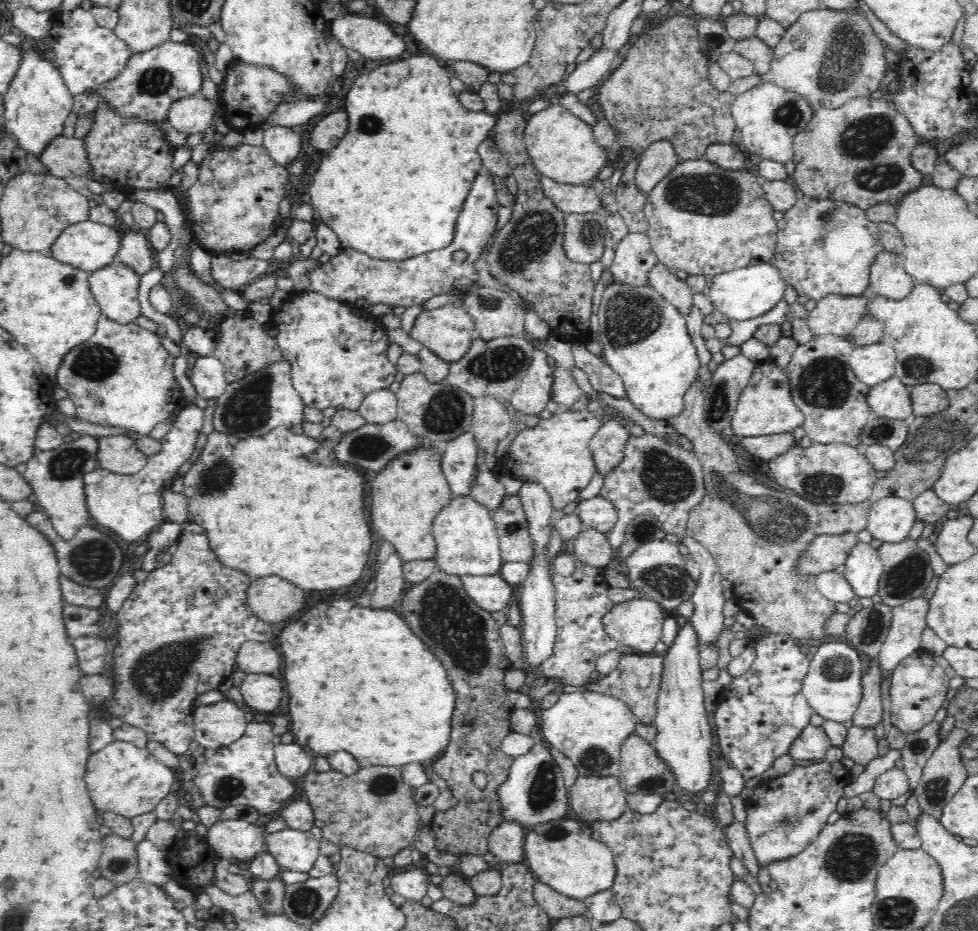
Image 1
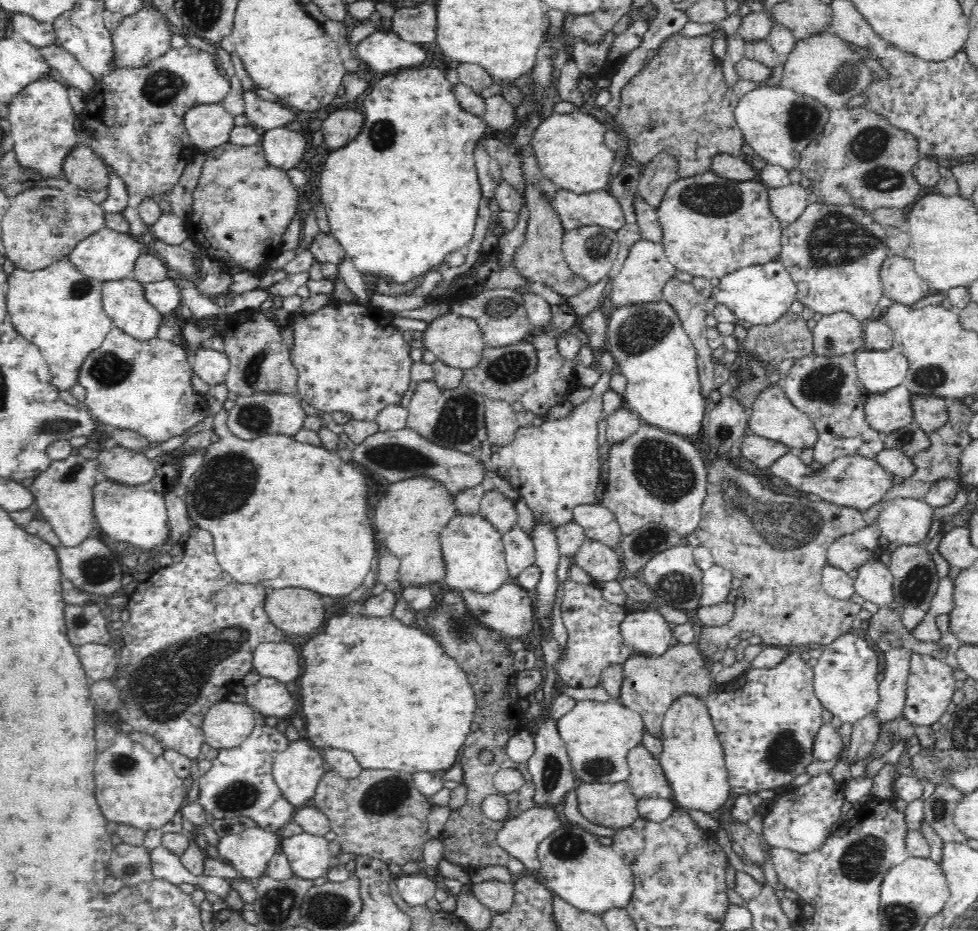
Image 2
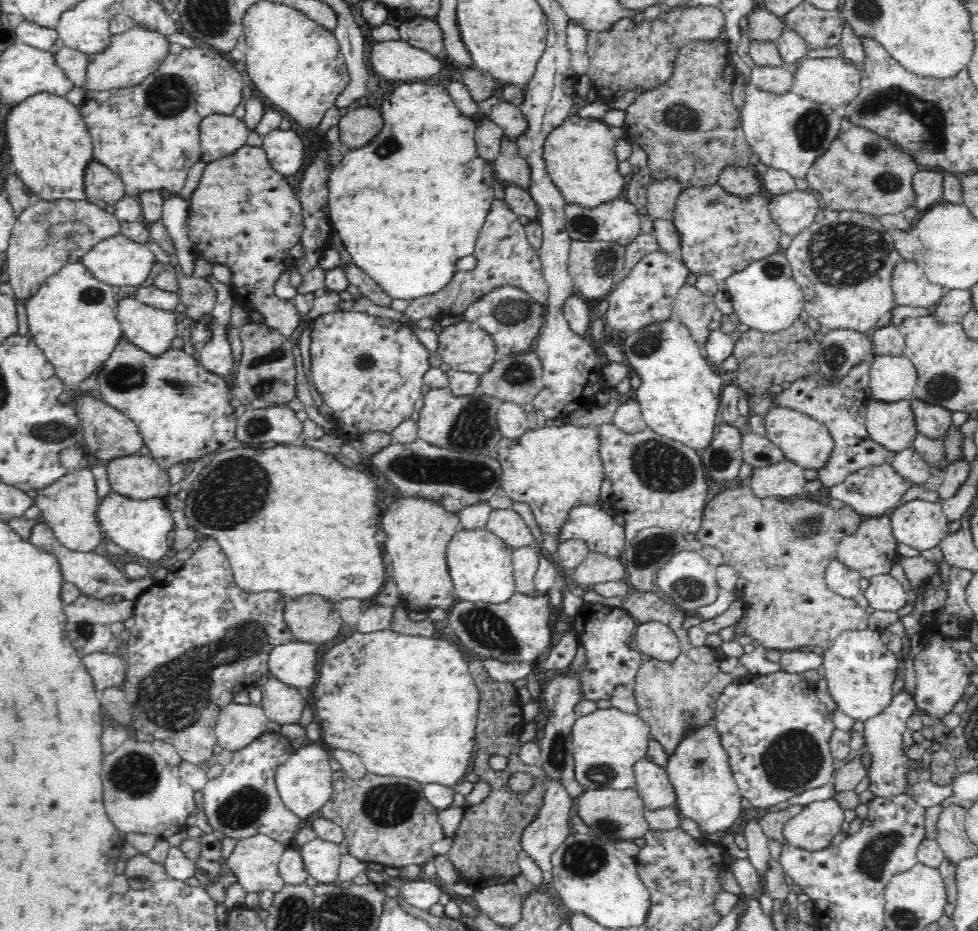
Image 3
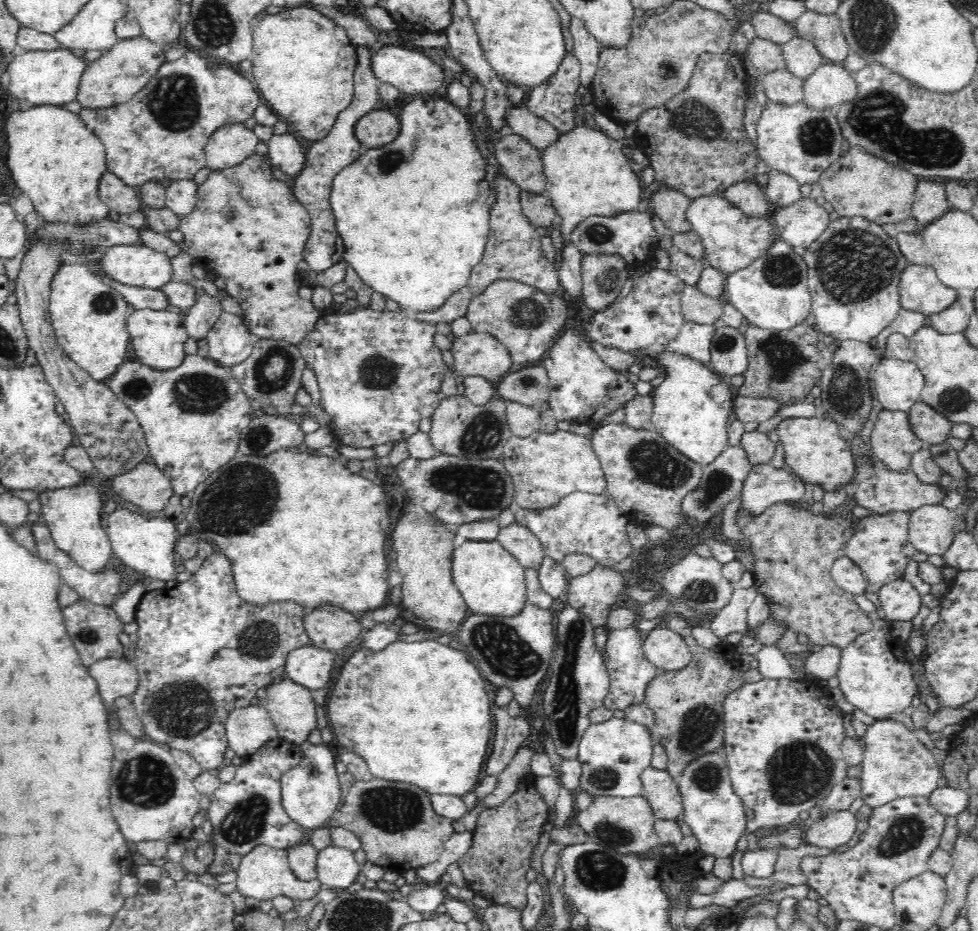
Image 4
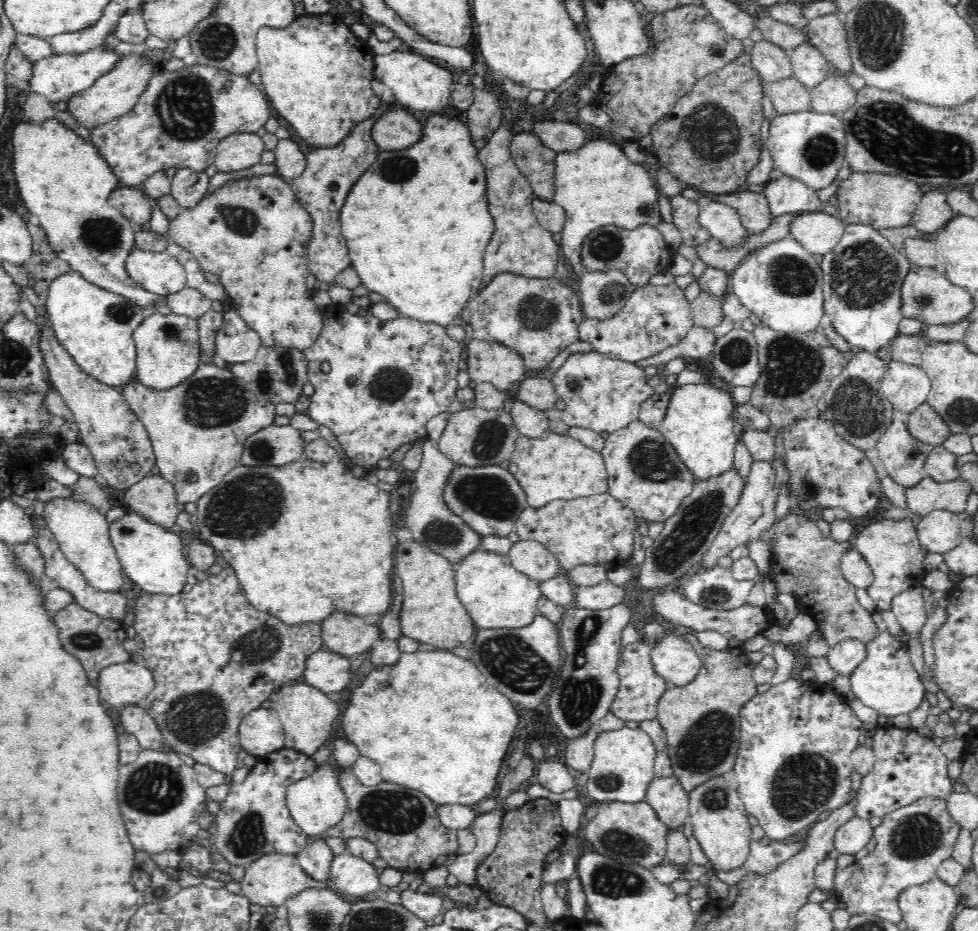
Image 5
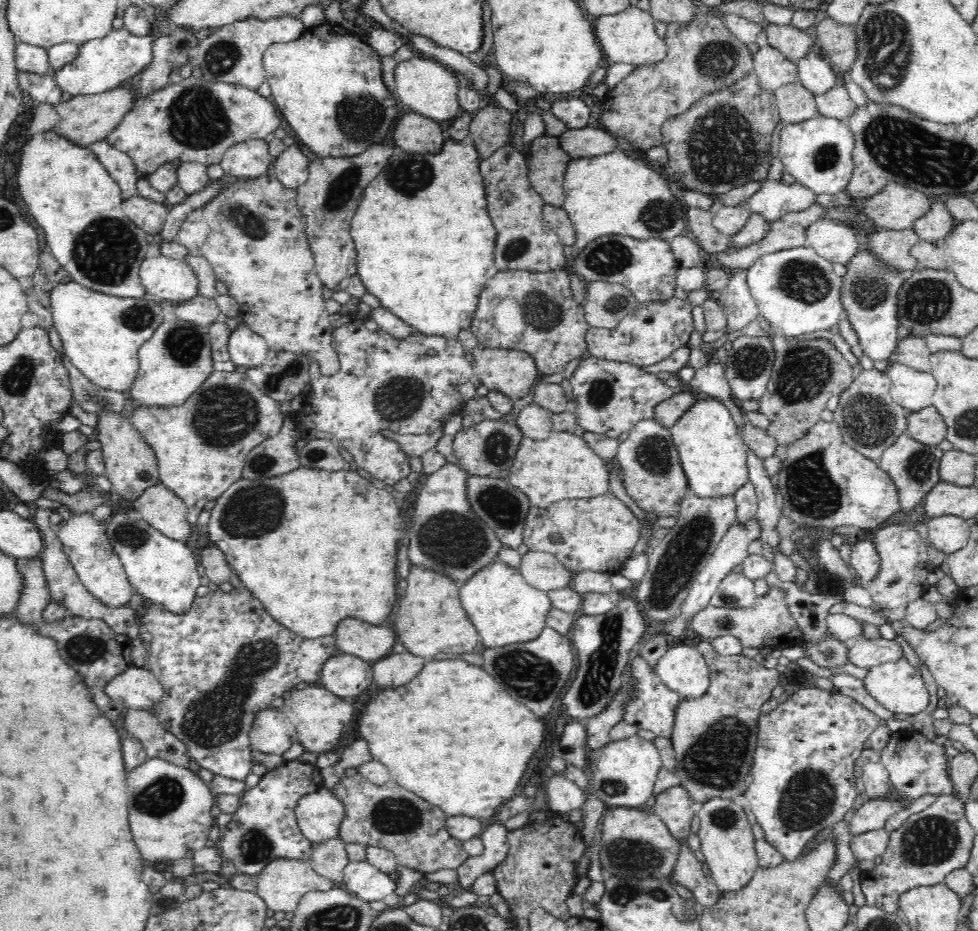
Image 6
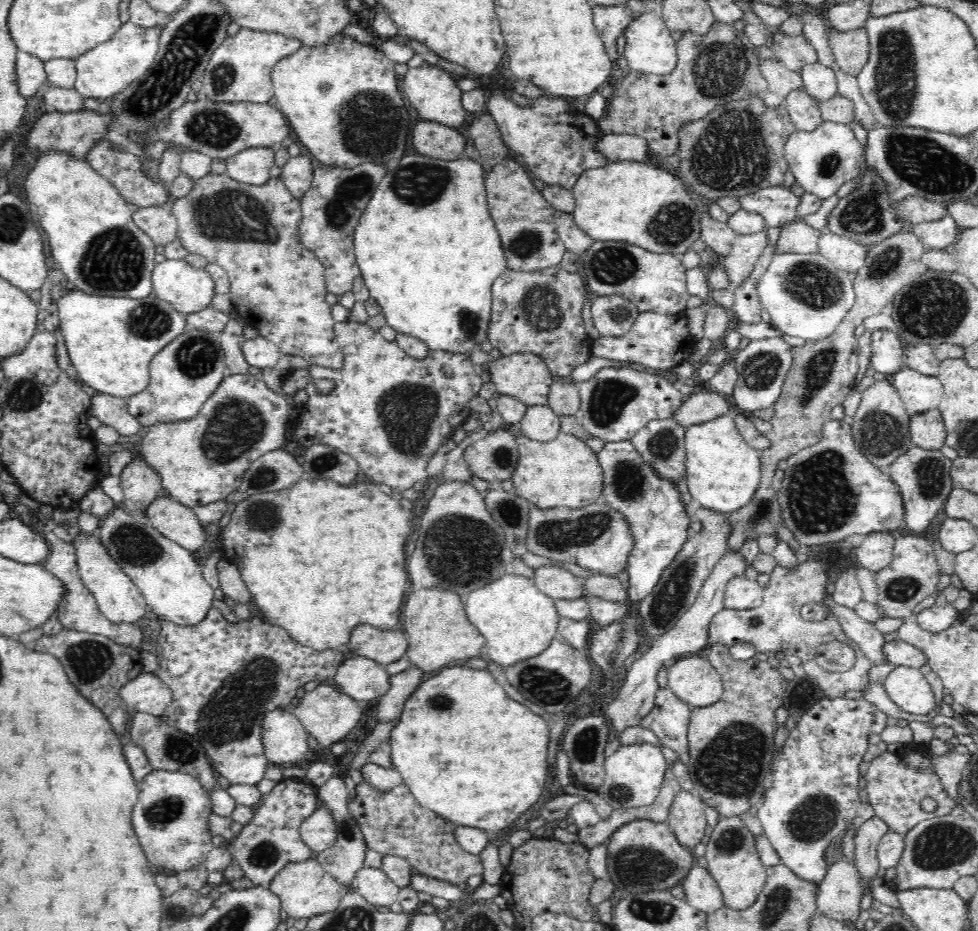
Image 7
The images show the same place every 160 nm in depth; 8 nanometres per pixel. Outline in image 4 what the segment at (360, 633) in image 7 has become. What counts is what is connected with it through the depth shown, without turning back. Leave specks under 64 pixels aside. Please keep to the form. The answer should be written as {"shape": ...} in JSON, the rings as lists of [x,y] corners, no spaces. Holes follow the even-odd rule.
{"shape":[[[320,604],[305,610],[303,627],[315,647],[342,652],[362,630],[354,614],[330,604]]]}

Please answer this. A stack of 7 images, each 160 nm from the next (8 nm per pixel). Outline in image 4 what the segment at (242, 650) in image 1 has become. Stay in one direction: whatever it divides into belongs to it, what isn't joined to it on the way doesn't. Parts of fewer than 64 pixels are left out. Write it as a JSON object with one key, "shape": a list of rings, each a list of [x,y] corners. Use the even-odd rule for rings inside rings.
{"shape":[[[312,644],[293,648],[285,657],[285,676],[310,690],[326,688],[339,662],[339,653]]]}

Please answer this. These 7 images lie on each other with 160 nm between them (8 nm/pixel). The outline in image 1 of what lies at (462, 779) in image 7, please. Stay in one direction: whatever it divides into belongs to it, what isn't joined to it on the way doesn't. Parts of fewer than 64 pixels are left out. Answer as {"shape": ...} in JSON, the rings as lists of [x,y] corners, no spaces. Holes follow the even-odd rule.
{"shape":[[[344,596],[316,602],[304,610],[300,610],[300,614],[296,614],[296,618],[284,622],[278,638],[274,640],[278,642],[276,646],[278,646],[277,651],[281,657],[282,678],[284,678],[286,690],[288,690],[288,714],[290,714],[288,730],[294,734],[294,742],[307,748],[314,757],[324,756],[328,758],[338,751],[349,752],[363,766],[400,767],[411,762],[424,765],[435,759],[444,750],[450,734],[451,712],[454,708],[452,685],[448,683],[448,679],[444,678],[446,674],[444,674],[440,662],[434,658],[434,654],[428,652],[428,648],[408,630],[410,628],[406,626],[406,622],[394,611],[376,609],[371,606],[370,608],[358,606],[352,598],[344,598]]]}

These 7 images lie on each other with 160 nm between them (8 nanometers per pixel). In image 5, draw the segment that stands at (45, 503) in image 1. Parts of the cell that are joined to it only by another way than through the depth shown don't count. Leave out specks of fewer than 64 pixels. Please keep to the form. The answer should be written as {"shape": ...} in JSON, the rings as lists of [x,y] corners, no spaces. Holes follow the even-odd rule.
{"shape":[[[72,496],[50,498],[40,503],[39,512],[53,532],[64,557],[84,574],[90,585],[102,591],[120,591],[122,566],[109,538],[109,523],[96,506]]]}

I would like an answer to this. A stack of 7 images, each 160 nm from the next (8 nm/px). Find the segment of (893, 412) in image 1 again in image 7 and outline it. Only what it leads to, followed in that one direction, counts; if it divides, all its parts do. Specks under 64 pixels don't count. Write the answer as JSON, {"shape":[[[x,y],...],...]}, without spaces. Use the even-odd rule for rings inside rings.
{"shape":[[[912,445],[885,468],[889,477],[898,485],[903,507],[905,508],[904,530],[915,534],[924,534],[935,516],[942,512],[943,502],[952,486],[949,475],[951,460],[940,449],[930,450]]]}

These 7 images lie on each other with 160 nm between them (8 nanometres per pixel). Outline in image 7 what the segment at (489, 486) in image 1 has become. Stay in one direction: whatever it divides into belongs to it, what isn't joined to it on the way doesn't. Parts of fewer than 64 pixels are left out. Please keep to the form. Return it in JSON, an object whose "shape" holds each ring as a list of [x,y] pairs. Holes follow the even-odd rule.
{"shape":[[[542,564],[534,568],[532,580],[540,592],[554,601],[586,596],[582,582],[562,566]]]}

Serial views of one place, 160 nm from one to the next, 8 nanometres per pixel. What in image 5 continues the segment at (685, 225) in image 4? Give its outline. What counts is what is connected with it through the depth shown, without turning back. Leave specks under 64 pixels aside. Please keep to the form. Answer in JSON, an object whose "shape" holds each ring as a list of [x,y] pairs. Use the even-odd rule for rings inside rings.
{"shape":[[[682,195],[672,196],[669,199],[672,224],[674,224],[686,245],[694,246],[710,237],[698,222],[697,214],[702,205]]]}

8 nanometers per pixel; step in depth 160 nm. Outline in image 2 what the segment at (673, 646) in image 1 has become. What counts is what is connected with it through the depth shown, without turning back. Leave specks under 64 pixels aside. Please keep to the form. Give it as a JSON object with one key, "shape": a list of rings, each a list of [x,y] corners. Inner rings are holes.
{"shape":[[[696,693],[677,695],[661,722],[662,750],[658,756],[672,789],[672,800],[686,811],[710,814],[724,807],[731,787],[728,784],[722,745],[718,740],[706,701]]]}

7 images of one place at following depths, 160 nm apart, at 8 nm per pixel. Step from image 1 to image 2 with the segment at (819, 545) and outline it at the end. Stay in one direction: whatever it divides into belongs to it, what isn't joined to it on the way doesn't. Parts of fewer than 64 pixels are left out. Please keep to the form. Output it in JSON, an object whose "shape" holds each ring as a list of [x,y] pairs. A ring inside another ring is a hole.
{"shape":[[[876,526],[853,531],[852,534],[842,535],[826,548],[827,566],[838,568],[846,573],[856,571],[856,568],[866,560],[879,558],[880,532]]]}

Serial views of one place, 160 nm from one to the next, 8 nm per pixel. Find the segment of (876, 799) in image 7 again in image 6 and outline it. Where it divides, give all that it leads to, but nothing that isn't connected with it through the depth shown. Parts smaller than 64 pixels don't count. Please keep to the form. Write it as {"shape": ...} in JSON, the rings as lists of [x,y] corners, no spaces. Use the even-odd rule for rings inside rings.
{"shape":[[[864,749],[857,759],[862,766],[865,796],[870,799],[881,797],[887,791],[888,773],[881,763],[879,751]]]}

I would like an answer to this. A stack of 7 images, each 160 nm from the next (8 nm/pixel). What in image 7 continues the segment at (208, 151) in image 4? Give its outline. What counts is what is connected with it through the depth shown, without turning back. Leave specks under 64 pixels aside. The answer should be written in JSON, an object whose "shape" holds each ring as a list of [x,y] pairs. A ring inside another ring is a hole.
{"shape":[[[252,147],[241,150],[223,160],[225,175],[235,182],[262,186],[276,174],[275,153],[270,147]]]}

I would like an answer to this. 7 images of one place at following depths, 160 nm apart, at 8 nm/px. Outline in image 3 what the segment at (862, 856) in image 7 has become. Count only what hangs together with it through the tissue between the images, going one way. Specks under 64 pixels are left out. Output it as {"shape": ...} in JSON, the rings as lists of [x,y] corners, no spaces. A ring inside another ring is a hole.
{"shape":[[[898,690],[893,692],[890,704],[876,716],[869,718],[864,723],[863,736],[865,737],[865,750],[870,753],[871,764],[867,770],[867,776],[870,781],[869,789],[876,799],[886,800],[897,794],[906,794],[908,792],[908,782],[906,781],[906,772],[913,766],[917,772],[923,774],[922,759],[915,763],[908,761],[906,752],[908,749],[903,745],[902,734],[907,730],[906,722],[909,717],[915,713],[915,702],[912,701],[910,692]]]}

